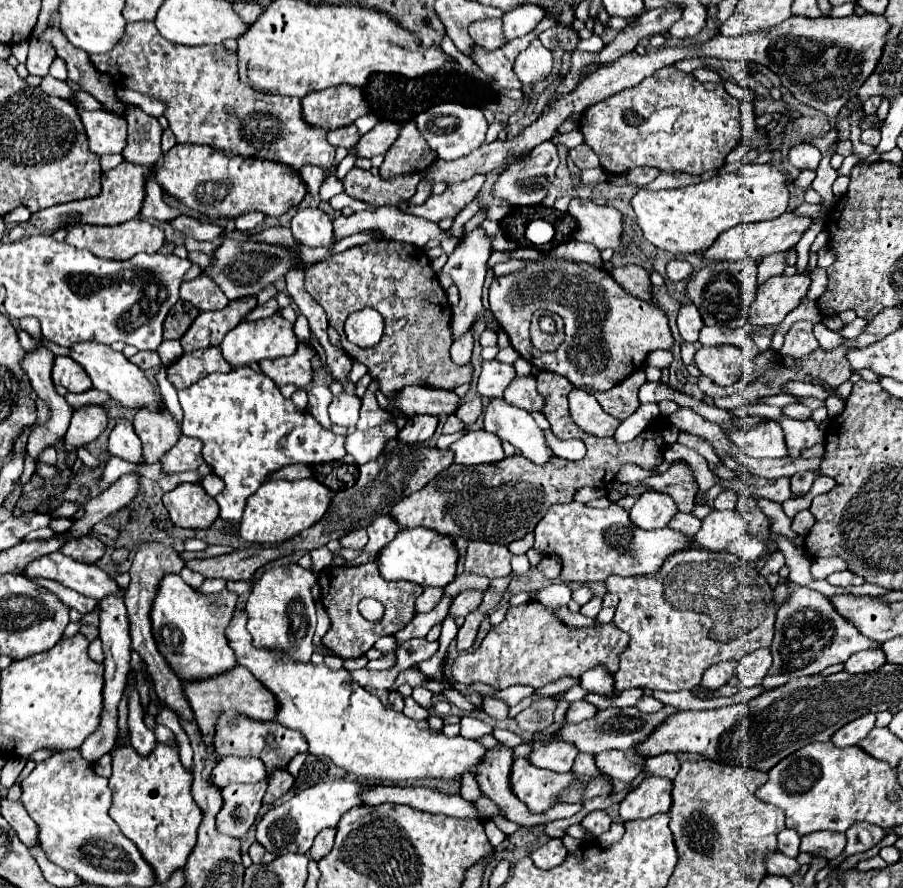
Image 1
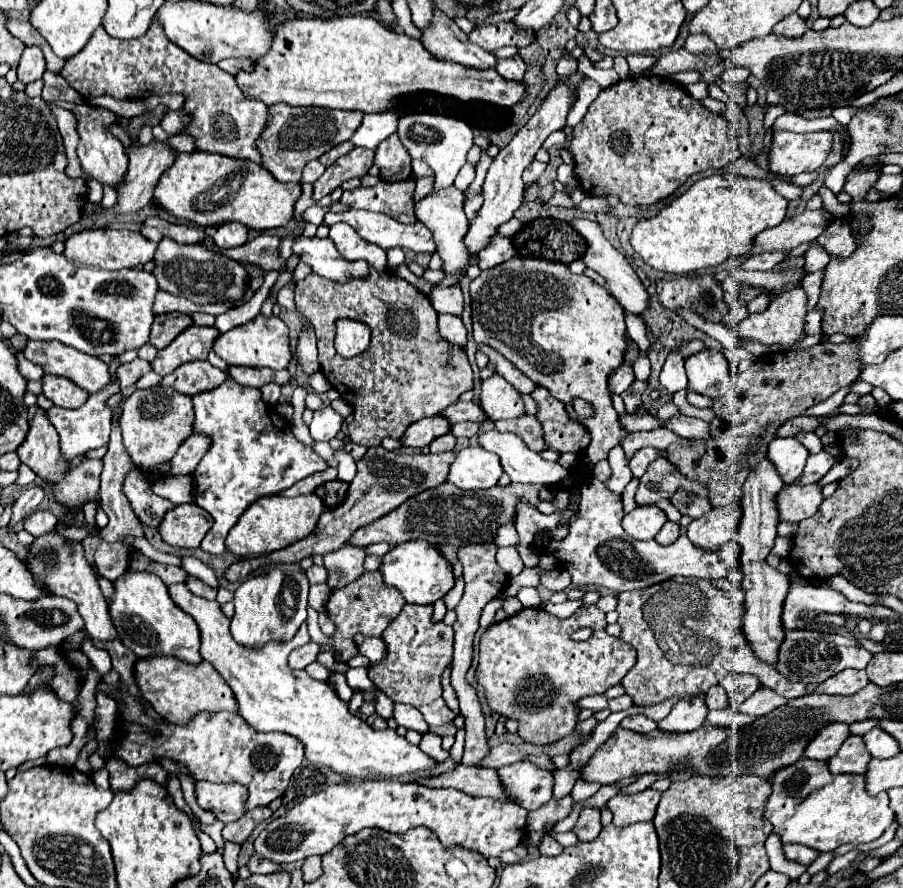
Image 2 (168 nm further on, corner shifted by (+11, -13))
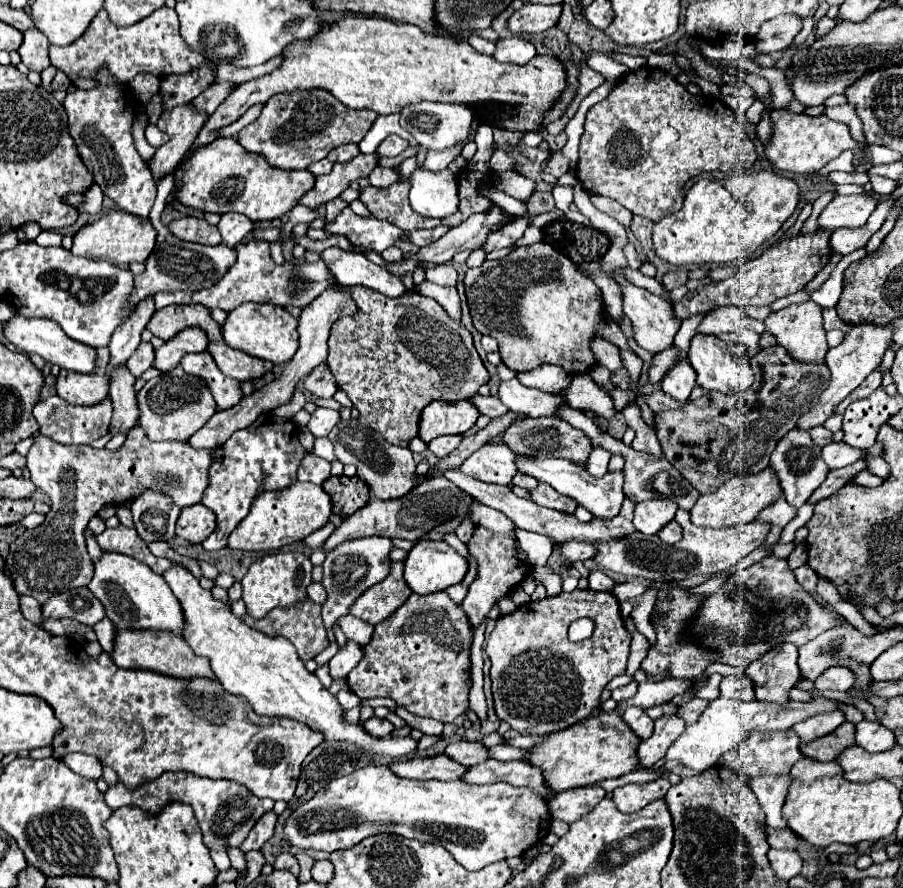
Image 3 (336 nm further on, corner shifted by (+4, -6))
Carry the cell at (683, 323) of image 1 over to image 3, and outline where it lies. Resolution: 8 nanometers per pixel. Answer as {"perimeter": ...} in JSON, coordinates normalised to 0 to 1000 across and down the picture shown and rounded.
{"perimeter":[[[757,403],[735,423],[733,439],[753,453],[760,453],[769,432],[771,432],[771,419],[764,414],[764,408]]]}

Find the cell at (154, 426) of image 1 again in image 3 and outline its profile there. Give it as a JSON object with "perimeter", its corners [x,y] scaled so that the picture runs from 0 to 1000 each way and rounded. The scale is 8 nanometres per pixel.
{"perimeter":[[[199,412],[188,419],[182,419],[175,426],[164,428],[151,446],[155,459],[153,480],[162,486],[166,495],[206,498],[217,484],[221,484],[233,473],[239,462],[237,448],[228,432],[221,426],[206,421]]]}

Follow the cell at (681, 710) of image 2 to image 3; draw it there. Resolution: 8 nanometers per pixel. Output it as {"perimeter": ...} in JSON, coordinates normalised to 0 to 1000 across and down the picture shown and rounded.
{"perimeter":[[[746,804],[746,806],[731,806],[726,811],[726,820],[724,820],[724,827],[713,833],[707,842],[707,854],[709,854],[709,860],[713,865],[720,865],[722,860],[726,860],[729,856],[735,854],[738,845],[746,838],[746,833],[760,822],[760,813]]]}

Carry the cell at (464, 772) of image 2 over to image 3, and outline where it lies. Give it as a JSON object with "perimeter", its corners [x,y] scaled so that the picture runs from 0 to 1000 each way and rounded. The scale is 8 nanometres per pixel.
{"perimeter":[[[487,849],[481,854],[458,854],[458,856],[445,856],[434,858],[432,867],[445,876],[463,876],[463,878],[512,878],[512,874],[518,869],[516,863],[505,860],[505,856],[498,856],[498,851]]]}

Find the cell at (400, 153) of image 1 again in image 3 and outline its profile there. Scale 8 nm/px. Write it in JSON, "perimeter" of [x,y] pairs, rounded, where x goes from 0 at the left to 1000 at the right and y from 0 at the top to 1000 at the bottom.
{"perimeter":[[[430,153],[419,164],[416,171],[419,171],[419,176],[432,176],[432,178],[436,178],[436,176],[443,176],[450,167],[452,167],[452,160],[447,155],[443,155],[443,153]]]}

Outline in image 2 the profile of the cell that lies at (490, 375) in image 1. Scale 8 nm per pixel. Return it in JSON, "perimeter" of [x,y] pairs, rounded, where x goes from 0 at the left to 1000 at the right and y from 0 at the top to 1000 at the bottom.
{"perimeter":[[[550,420],[535,429],[530,454],[544,474],[570,472],[584,465],[577,445]]]}

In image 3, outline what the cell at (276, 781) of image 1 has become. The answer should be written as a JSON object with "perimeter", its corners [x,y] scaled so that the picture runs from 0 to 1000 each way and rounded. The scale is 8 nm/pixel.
{"perimeter":[[[299,912],[295,914],[295,919],[290,919],[290,923],[286,923],[286,928],[281,928],[281,932],[275,937],[272,946],[266,950],[268,959],[275,957],[288,957],[290,950],[303,939],[303,928],[306,928],[306,914]]]}

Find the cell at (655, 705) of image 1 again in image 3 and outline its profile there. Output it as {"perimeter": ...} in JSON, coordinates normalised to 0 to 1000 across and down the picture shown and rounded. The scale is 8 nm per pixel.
{"perimeter":[[[695,797],[691,802],[691,813],[700,820],[702,827],[707,827],[709,831],[720,831],[722,829],[722,822],[724,822],[724,813],[718,809],[718,804],[709,797]]]}

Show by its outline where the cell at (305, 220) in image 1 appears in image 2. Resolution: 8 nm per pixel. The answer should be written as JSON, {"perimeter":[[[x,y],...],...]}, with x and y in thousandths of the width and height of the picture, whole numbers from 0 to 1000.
{"perimeter":[[[331,267],[327,269],[324,285],[331,287],[336,296],[340,296],[347,307],[367,314],[371,319],[384,319],[386,314],[406,314],[409,298],[406,294],[384,294],[375,287],[369,271],[364,267]]]}

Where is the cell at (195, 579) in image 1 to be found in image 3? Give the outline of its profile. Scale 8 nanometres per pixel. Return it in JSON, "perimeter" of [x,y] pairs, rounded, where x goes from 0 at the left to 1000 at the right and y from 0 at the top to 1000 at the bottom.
{"perimeter":[[[197,637],[188,640],[182,644],[182,653],[190,662],[193,671],[199,676],[206,694],[208,705],[204,707],[202,718],[219,739],[233,741],[235,755],[246,768],[248,777],[272,786],[283,804],[337,813],[348,824],[357,824],[359,836],[394,838],[394,842],[405,849],[445,854],[461,847],[463,836],[456,829],[443,831],[432,827],[425,831],[416,831],[408,827],[401,815],[383,813],[381,797],[377,795],[374,786],[354,770],[350,759],[337,752],[337,745],[330,741],[321,721],[317,721],[315,716],[297,716],[272,705],[268,696],[255,689],[250,678],[241,678],[239,673],[235,673],[233,664],[226,664],[210,646],[210,642]]]}

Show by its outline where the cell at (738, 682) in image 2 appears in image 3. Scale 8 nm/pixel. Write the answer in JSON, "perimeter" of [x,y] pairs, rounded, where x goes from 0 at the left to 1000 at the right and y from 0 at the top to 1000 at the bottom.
{"perimeter":[[[804,761],[797,768],[797,784],[831,791],[835,788],[835,768],[828,761]]]}

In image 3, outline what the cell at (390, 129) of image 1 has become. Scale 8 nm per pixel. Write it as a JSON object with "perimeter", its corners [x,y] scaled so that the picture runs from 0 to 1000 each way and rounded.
{"perimeter":[[[399,173],[392,180],[385,182],[372,182],[365,196],[352,198],[350,200],[350,209],[334,221],[332,230],[341,232],[341,234],[352,234],[365,225],[370,225],[372,221],[377,221],[377,216],[381,212],[385,212],[388,205],[396,203],[396,200],[405,200],[419,185],[419,173]]]}

